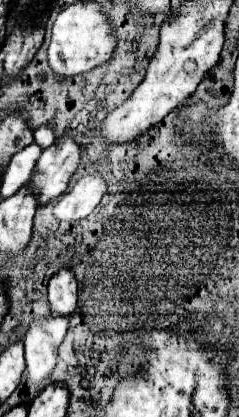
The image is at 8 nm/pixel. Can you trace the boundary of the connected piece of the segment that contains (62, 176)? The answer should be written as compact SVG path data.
M59 138L53 146L43 150L35 172L31 176L31 186L37 190L39 204L47 204L61 196L75 174L81 160L81 144L73 138Z

